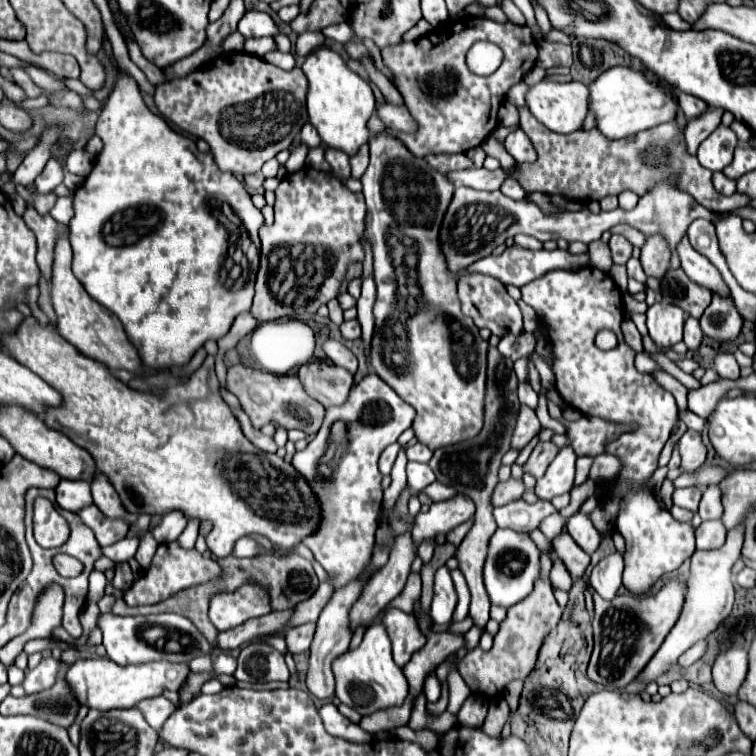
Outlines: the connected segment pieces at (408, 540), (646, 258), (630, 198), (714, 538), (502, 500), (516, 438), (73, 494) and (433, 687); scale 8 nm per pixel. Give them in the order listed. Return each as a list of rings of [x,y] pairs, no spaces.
[[[408,530],[408,532],[399,535],[395,539],[389,559],[384,564],[384,568],[370,578],[370,582],[364,586],[364,592],[360,594],[360,598],[350,608],[350,624],[348,626],[352,626],[352,630],[356,630],[358,626],[366,626],[368,628],[374,622],[374,618],[382,612],[382,608],[388,602],[392,602],[404,590],[406,578],[408,578],[411,572],[412,562],[414,562],[416,556],[418,556],[418,546],[416,546],[416,542],[412,539],[411,530]]]
[[[658,234],[648,236],[648,240],[642,248],[640,262],[642,262],[646,276],[654,276],[654,278],[662,280],[670,268],[670,250],[668,250],[668,244],[664,244],[664,238],[660,238]]]
[[[624,191],[618,196],[619,207],[624,210],[633,209],[639,201],[639,197],[632,191]]]
[[[720,520],[716,522],[702,522],[696,528],[696,548],[698,550],[710,550],[720,548],[726,540],[726,528]]]
[[[522,478],[520,480],[506,480],[506,482],[500,482],[494,490],[494,496],[492,496],[492,504],[494,506],[504,506],[516,498],[520,498],[524,494],[524,482]]]
[[[521,405],[511,438],[511,449],[523,449],[538,434],[538,430],[540,430],[540,422],[536,412],[528,406]]]
[[[62,480],[56,488],[56,502],[70,512],[80,512],[84,506],[92,504],[90,482],[68,482]]]
[[[432,674],[432,676],[426,680],[424,692],[426,692],[426,698],[428,698],[430,702],[436,702],[436,700],[440,698],[440,682],[438,682],[436,674]]]

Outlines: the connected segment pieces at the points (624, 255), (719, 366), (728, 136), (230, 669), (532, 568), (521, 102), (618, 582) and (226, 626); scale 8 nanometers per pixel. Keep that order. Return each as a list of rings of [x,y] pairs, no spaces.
[[[612,234],[610,242],[608,242],[610,250],[612,250],[612,260],[614,264],[626,264],[632,256],[632,244],[624,238],[624,236],[618,236],[618,234]]]
[[[722,352],[716,356],[714,360],[714,370],[718,372],[720,378],[730,378],[730,380],[736,380],[738,378],[738,362],[732,354],[728,352]]]
[[[718,126],[698,148],[698,160],[708,170],[724,170],[738,146],[736,134],[728,126]]]
[[[224,654],[216,656],[212,660],[212,664],[214,664],[216,674],[234,674],[234,670],[236,670],[236,660],[232,656],[224,656]]]
[[[496,530],[490,540],[488,558],[484,564],[484,584],[492,604],[514,606],[524,600],[532,590],[534,582],[540,578],[540,550],[528,534],[516,534],[514,530]]]
[[[520,82],[516,86],[512,86],[506,94],[506,100],[518,107],[527,107],[526,92],[528,92],[528,84]]]
[[[616,550],[614,554],[602,558],[592,574],[590,574],[590,584],[592,588],[606,600],[612,600],[618,592],[618,588],[622,586],[622,570],[624,570],[624,562],[622,562],[622,554]]]
[[[256,582],[242,584],[234,592],[216,592],[210,600],[208,615],[218,630],[230,630],[246,622],[248,618],[256,618],[268,614],[270,594],[264,590],[266,586],[258,586]]]

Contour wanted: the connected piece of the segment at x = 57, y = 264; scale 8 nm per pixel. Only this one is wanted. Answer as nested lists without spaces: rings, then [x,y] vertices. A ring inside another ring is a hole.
[[[60,236],[56,240],[50,282],[52,282],[50,298],[52,298],[56,318],[58,318],[58,330],[70,344],[74,344],[82,354],[104,362],[110,370],[124,368],[130,372],[138,372],[142,368],[138,352],[130,344],[130,340],[122,328],[122,322],[112,312],[108,312],[102,304],[98,304],[94,298],[90,298],[86,294],[84,286],[80,284],[80,280],[72,274],[72,250],[70,250],[70,242],[66,236]]]

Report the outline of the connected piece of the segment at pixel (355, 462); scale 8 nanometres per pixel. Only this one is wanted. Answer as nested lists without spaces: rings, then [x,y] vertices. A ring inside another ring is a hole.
[[[368,372],[360,382],[356,382],[352,386],[350,396],[344,402],[344,406],[332,406],[326,410],[326,418],[324,418],[320,432],[308,442],[308,446],[304,450],[296,452],[292,458],[292,466],[306,478],[312,492],[316,494],[320,514],[322,514],[318,530],[314,534],[302,538],[302,544],[312,550],[314,558],[332,576],[334,590],[346,586],[356,576],[360,576],[360,572],[364,572],[368,562],[372,560],[374,534],[378,528],[378,514],[382,510],[382,486],[380,486],[382,474],[378,470],[378,458],[386,446],[394,444],[398,440],[398,436],[412,426],[412,420],[414,420],[414,410],[384,380],[380,380],[374,372]],[[336,420],[342,420],[346,424],[346,430],[348,430],[346,450],[332,450],[328,444],[330,428]]]

